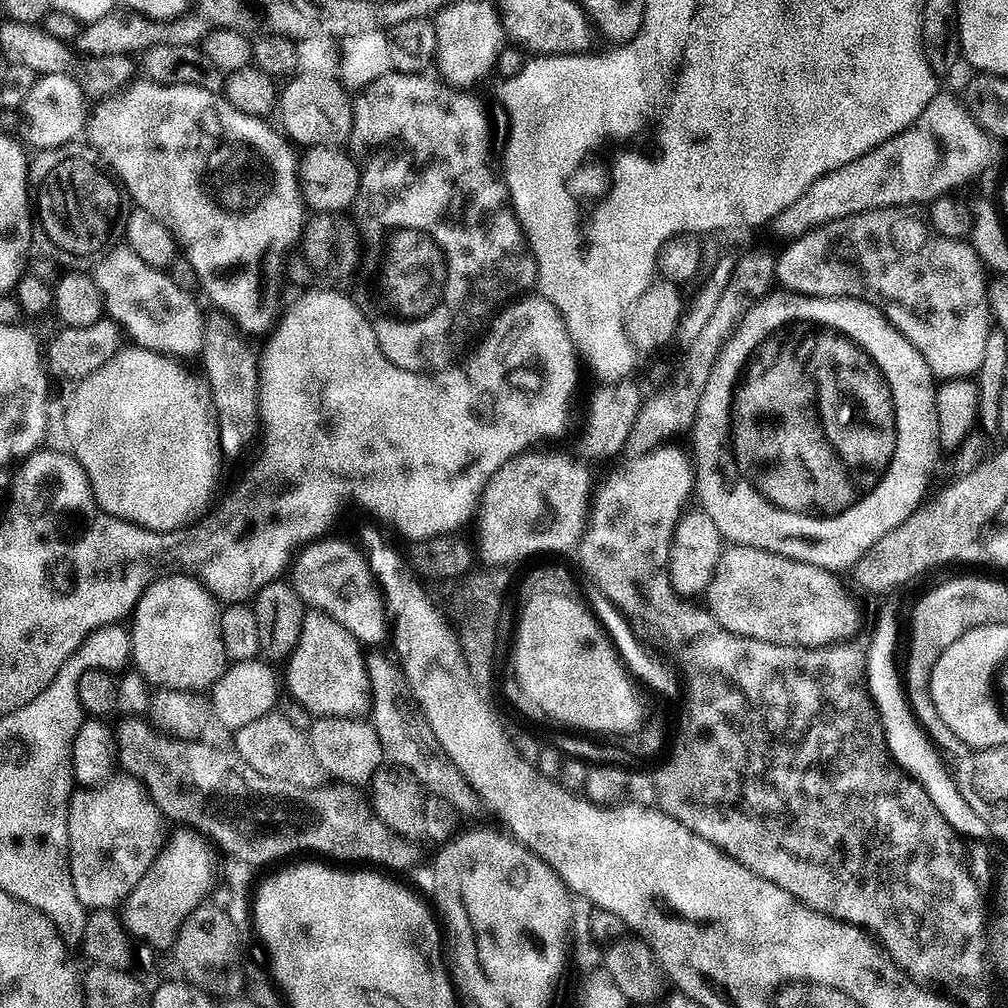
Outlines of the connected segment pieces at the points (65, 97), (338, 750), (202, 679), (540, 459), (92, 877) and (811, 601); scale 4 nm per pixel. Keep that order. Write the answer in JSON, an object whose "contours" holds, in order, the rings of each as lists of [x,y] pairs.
{"contours":[[[[46,74],[34,82],[34,90],[26,94],[26,102],[18,110],[18,116],[24,119],[24,136],[27,147],[32,150],[57,148],[73,143],[76,136],[85,131],[90,120],[89,97],[72,76],[66,74]]],[[[321,716],[313,719],[308,729],[310,750],[314,750],[320,763],[321,773],[328,772],[333,781],[364,786],[371,781],[372,775],[380,771],[386,757],[382,750],[382,742],[378,742],[378,734],[367,719],[354,716]]],[[[177,574],[153,579],[140,595],[130,616],[130,621],[132,620],[132,624],[130,623],[132,634],[130,660],[135,671],[141,672],[148,680],[149,685],[160,690],[173,688],[183,692],[203,693],[205,690],[211,689],[212,683],[224,673],[230,663],[222,646],[220,610],[221,605],[215,595],[209,592],[197,577]]],[[[529,450],[510,458],[490,478],[490,482],[484,487],[484,493],[480,496],[478,508],[478,520],[480,516],[480,548],[478,544],[478,556],[485,560],[488,566],[508,566],[515,560],[524,560],[527,556],[536,556],[539,552],[564,552],[567,548],[575,549],[583,538],[590,524],[590,509],[594,504],[594,487],[592,488],[592,472],[580,460],[567,456],[564,452],[540,452],[541,450]]],[[[116,774],[113,775],[112,779],[107,780],[105,784],[99,784],[96,788],[80,788],[73,791],[70,810],[68,811],[68,861],[70,862],[70,878],[74,878],[74,894],[78,894],[78,902],[82,902],[82,906],[89,910],[94,908],[119,909],[130,894],[130,890],[134,890],[134,886],[138,886],[142,874],[146,874],[146,870],[150,870],[152,863],[156,861],[160,852],[163,851],[166,843],[164,824],[166,825],[166,818],[158,810],[158,806],[150,798],[148,791],[130,775]]],[[[732,544],[725,547],[720,555],[716,573],[706,593],[706,607],[722,626],[726,626],[726,630],[739,636],[782,646],[820,648],[824,644],[847,641],[860,624],[860,612],[840,586],[840,578],[824,568],[786,558],[758,546]]]]}

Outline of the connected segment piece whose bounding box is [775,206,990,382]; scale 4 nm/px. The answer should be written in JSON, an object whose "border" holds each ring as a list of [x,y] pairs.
{"border":[[[911,207],[903,208],[875,208],[866,210],[862,214],[850,214],[846,218],[838,218],[834,222],[826,222],[817,228],[811,228],[806,234],[795,237],[788,242],[776,258],[776,279],[775,283],[783,291],[796,292],[800,296],[821,296],[822,298],[834,298],[845,296],[855,300],[865,300],[868,304],[874,305],[881,313],[897,328],[904,337],[915,346],[922,354],[922,358],[932,371],[937,381],[959,380],[971,377],[982,366],[982,357],[986,351],[986,338],[990,331],[990,313],[988,310],[988,280],[985,265],[980,263],[980,256],[973,250],[971,243],[963,239],[945,239],[939,236],[929,227],[929,221],[922,215],[915,216]]]}

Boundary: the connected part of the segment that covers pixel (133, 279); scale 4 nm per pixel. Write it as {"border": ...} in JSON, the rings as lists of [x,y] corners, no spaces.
{"border":[[[116,246],[95,264],[90,275],[104,299],[107,319],[118,324],[135,347],[173,358],[199,357],[204,348],[205,313],[200,313],[197,297],[177,286],[165,269],[146,266],[134,250]]]}

